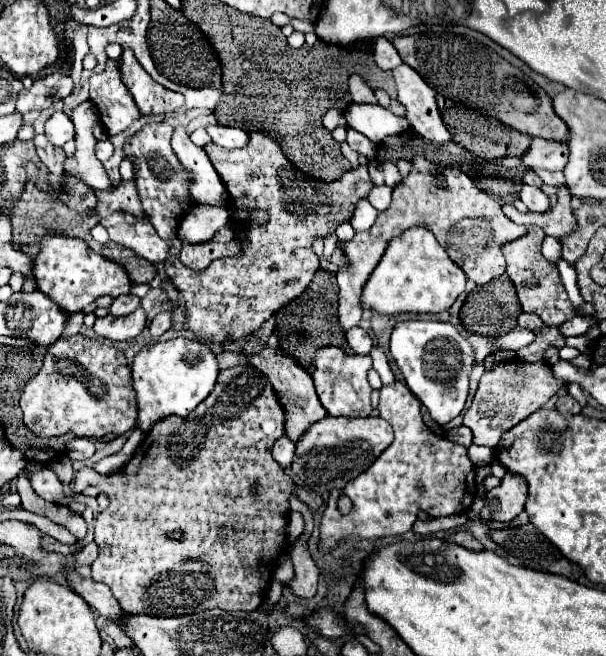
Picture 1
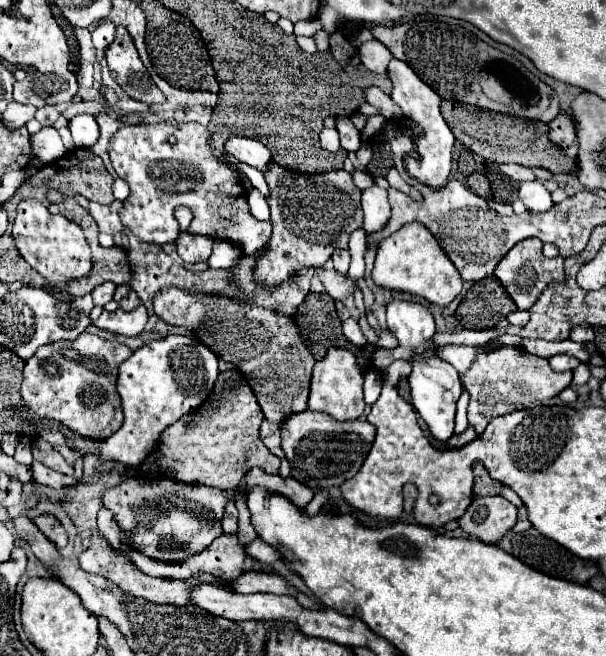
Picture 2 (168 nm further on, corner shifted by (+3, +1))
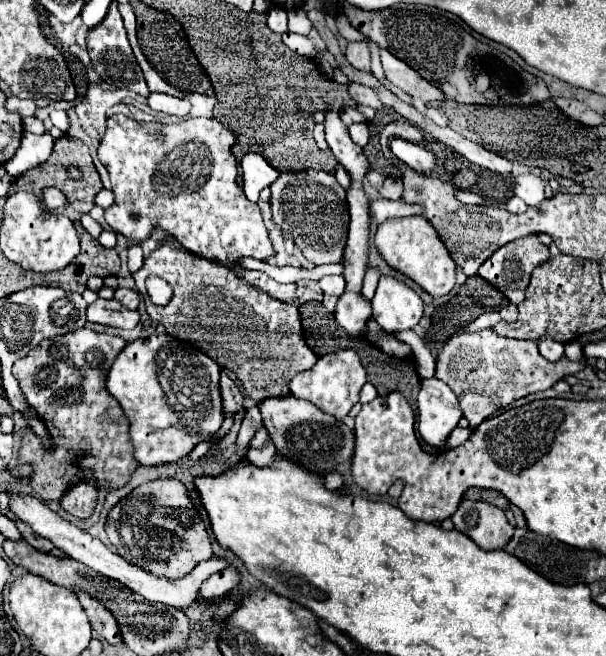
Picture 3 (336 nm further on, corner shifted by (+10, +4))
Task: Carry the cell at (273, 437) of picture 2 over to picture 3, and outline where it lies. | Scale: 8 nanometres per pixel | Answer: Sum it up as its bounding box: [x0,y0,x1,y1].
[238,407,262,447]

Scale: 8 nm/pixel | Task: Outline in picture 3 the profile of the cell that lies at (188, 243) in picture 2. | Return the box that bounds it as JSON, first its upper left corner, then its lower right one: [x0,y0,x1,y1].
[134,243,318,403]

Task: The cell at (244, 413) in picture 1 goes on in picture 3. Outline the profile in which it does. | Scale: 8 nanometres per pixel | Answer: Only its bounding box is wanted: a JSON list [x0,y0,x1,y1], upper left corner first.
[220,373,242,417]

